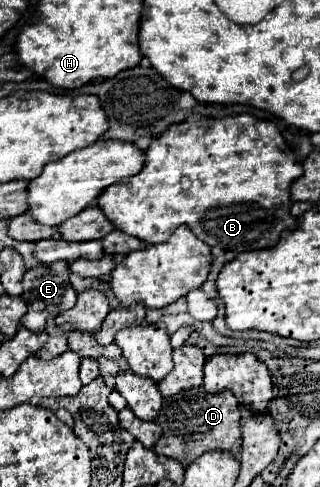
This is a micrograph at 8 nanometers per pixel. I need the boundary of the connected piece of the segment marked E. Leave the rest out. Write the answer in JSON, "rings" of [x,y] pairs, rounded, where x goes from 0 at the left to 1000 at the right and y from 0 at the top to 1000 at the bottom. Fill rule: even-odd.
{"rings":[[[200,534],[188,538],[163,538],[163,542],[119,542],[81,554],[69,587],[69,612],[88,620],[88,641],[75,645],[75,653],[63,657],[75,674],[100,678],[100,682],[131,682],[138,665],[156,649],[181,649],[200,637],[219,637],[238,624],[238,600],[219,583],[219,542]]]}

